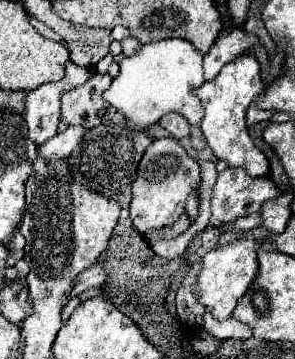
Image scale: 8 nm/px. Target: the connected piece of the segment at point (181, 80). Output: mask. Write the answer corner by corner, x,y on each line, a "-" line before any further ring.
183,38
141,44
133,56
123,56
119,62
119,76
113,78
111,86
105,90
105,100
121,112
127,124
135,130
147,130
169,112
179,112
189,120
189,124
199,124
203,112
193,88
201,86
205,80
203,58
205,54

